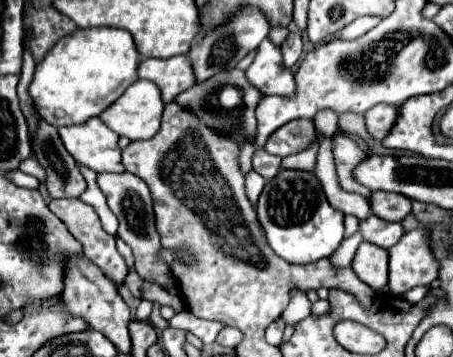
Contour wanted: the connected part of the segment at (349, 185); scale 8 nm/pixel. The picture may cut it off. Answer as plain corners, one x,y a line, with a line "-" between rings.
337,134
332,138
332,152
341,188
347,192
357,192
361,196
369,196
371,190
367,190
363,184
359,184
353,176
354,168
367,158
365,150
344,134

